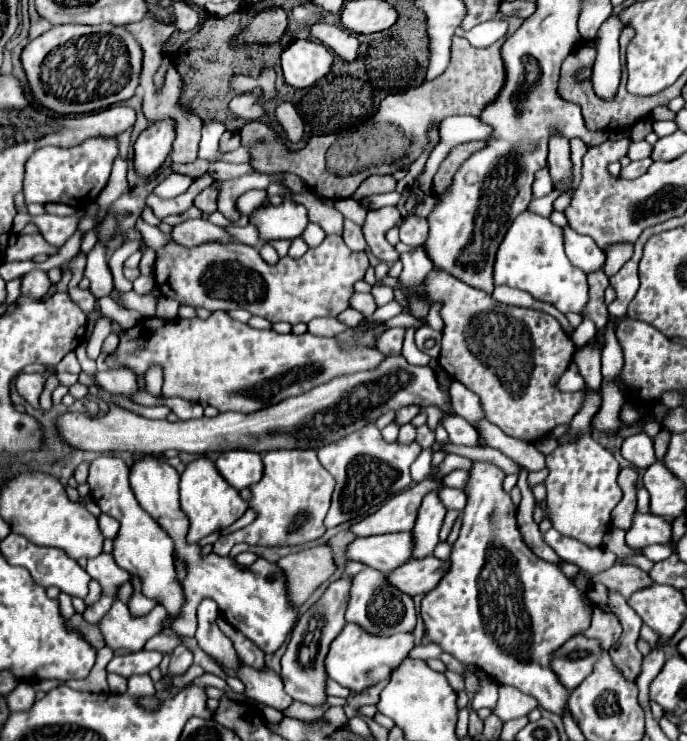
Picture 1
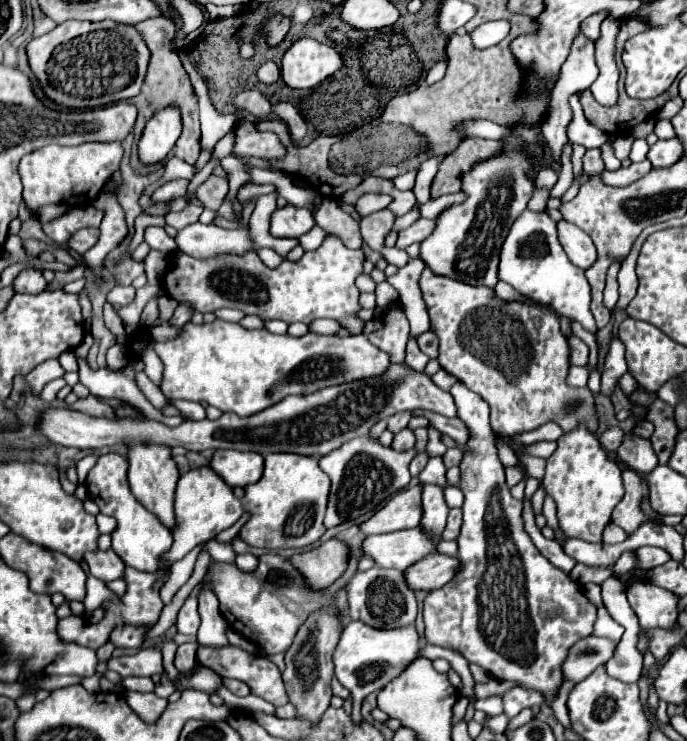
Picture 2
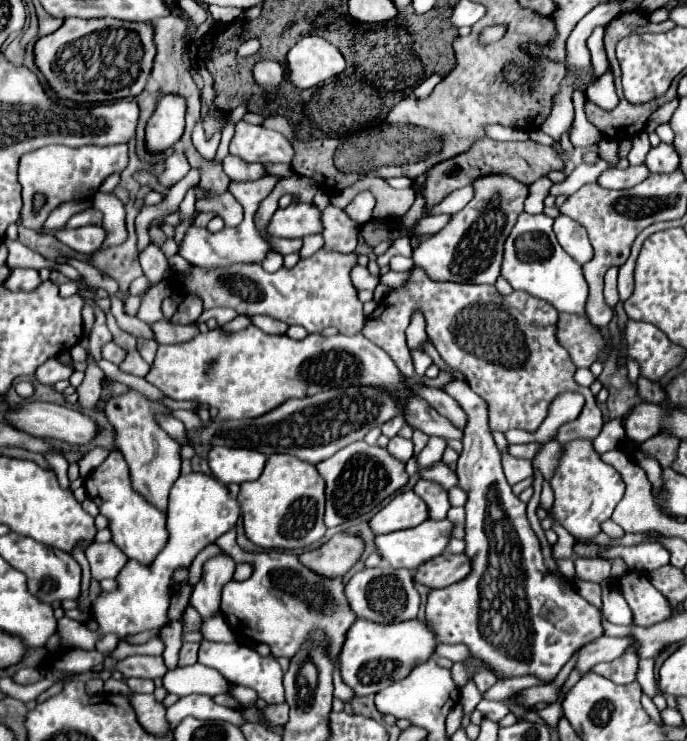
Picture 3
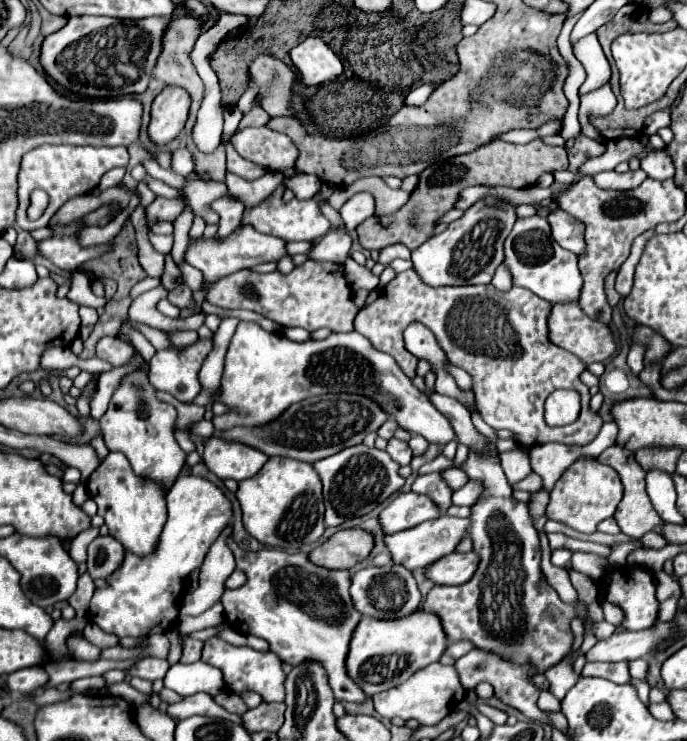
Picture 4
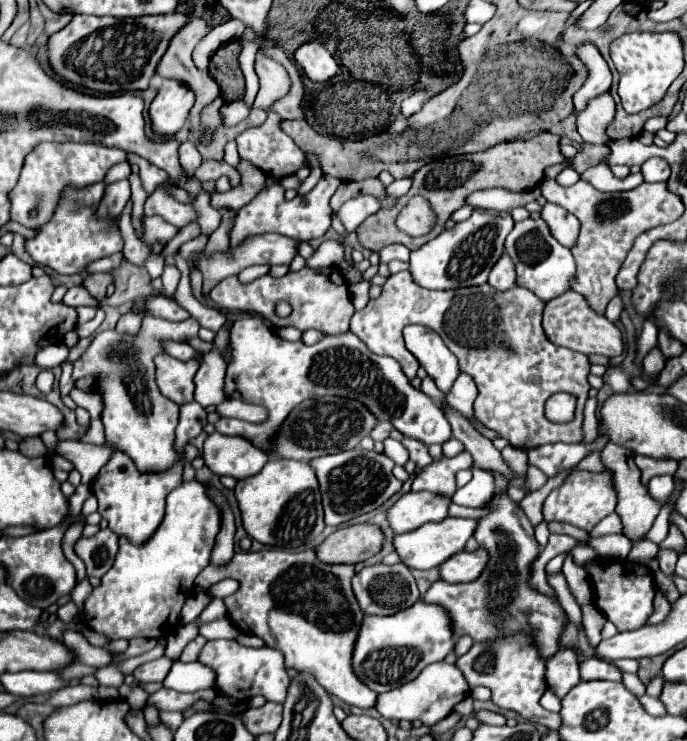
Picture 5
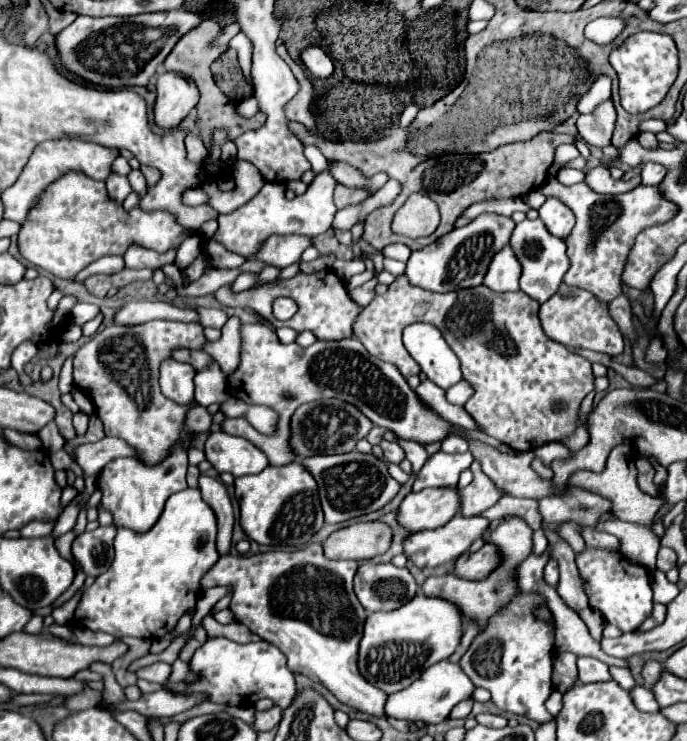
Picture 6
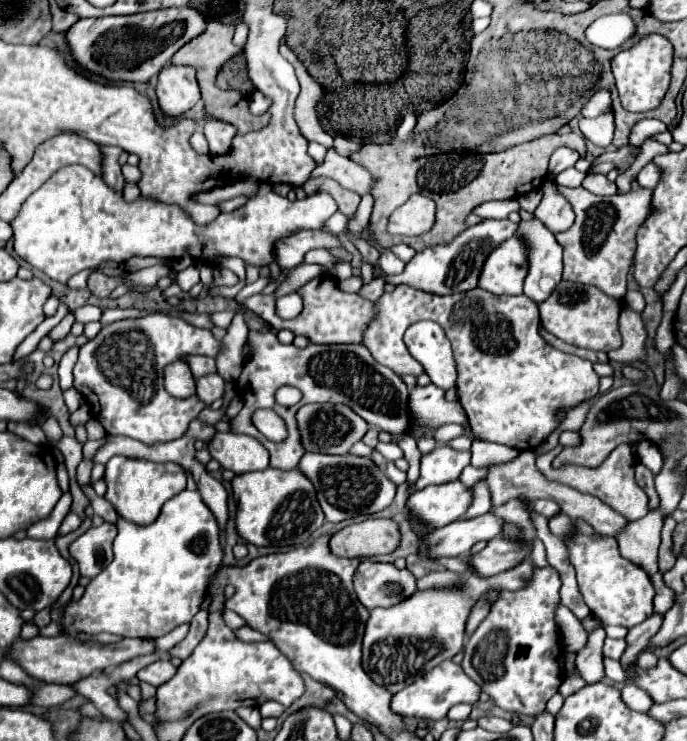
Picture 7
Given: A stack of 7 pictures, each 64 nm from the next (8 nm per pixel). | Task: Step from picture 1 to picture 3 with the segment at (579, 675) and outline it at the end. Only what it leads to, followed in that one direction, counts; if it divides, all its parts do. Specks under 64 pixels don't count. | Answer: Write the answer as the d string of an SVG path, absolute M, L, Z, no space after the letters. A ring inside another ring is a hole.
M600 636L588 644L584 644L578 650L578 658L576 658L576 670L580 674L588 674L596 664L600 662L610 662L616 660L630 644L634 644L638 648L636 638L624 636L624 638L610 638L610 636Z

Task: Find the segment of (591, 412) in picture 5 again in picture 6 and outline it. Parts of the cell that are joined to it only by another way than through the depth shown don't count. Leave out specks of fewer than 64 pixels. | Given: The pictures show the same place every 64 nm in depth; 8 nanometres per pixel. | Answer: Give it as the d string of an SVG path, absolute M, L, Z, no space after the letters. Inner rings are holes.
M587 419L580 427L578 427L575 430L574 434L566 438L562 438L560 442L566 444L566 446L568 446L570 450L577 451L583 448L589 441L589 434L586 429L587 429Z

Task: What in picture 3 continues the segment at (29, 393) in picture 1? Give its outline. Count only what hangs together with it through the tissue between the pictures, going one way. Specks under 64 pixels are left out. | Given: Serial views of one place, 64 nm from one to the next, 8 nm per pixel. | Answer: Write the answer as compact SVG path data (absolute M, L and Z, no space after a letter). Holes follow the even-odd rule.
M56 358L46 360L38 370L36 370L36 382L40 384L54 384L58 380L68 380L72 374L70 368L64 368L64 364L60 364Z

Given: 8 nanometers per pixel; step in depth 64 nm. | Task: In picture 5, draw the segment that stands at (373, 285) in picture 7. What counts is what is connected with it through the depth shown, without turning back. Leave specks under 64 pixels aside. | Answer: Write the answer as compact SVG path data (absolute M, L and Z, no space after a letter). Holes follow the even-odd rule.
M360 282L360 284L352 284L350 286L350 294L352 294L352 302L356 310L362 310L368 304L368 282Z

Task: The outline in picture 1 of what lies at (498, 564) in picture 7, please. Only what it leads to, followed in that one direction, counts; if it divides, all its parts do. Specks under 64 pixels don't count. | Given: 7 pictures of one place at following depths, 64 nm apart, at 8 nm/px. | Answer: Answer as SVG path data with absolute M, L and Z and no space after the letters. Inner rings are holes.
M426 556L422 560L408 560L408 564L402 564L400 568L392 570L386 576L386 580L390 586L398 588L400 592L416 596L430 592L446 574L446 570L448 562L436 560L434 556Z

